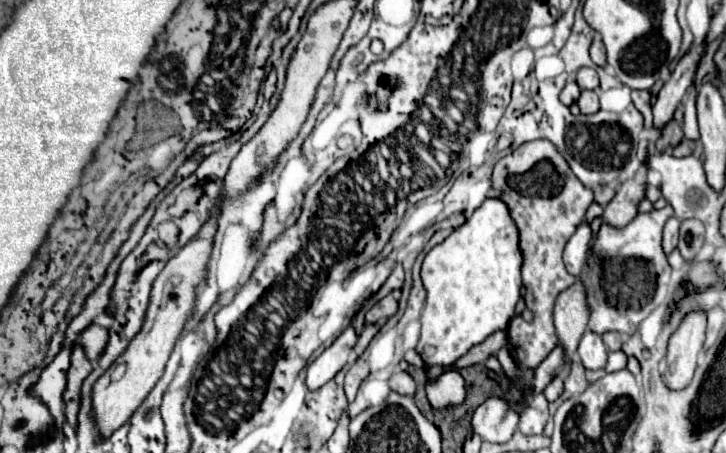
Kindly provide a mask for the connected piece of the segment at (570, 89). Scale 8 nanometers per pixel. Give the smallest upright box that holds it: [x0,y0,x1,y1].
[560,78,580,106]

